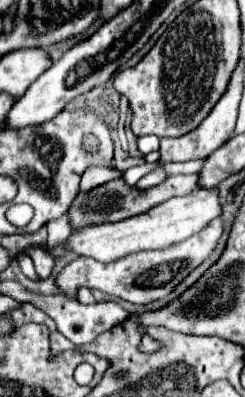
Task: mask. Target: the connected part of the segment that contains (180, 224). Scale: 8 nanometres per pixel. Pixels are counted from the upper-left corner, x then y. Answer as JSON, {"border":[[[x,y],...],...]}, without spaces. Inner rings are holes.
{"border":[[[200,186],[186,196],[166,200],[166,202],[150,208],[144,214],[138,214],[138,216],[132,216],[132,218],[126,218],[120,222],[90,224],[86,228],[74,230],[64,244],[58,244],[54,248],[46,246],[46,244],[42,244],[42,246],[32,244],[32,246],[26,246],[22,252],[30,254],[32,248],[46,248],[54,260],[62,258],[66,252],[74,252],[76,256],[88,256],[88,258],[94,258],[100,262],[114,262],[114,260],[124,258],[134,252],[160,250],[160,248],[168,248],[172,244],[178,244],[178,242],[186,240],[188,236],[200,232],[204,226],[208,226],[220,214],[222,214],[222,206],[220,206],[218,188],[202,188]]]}

